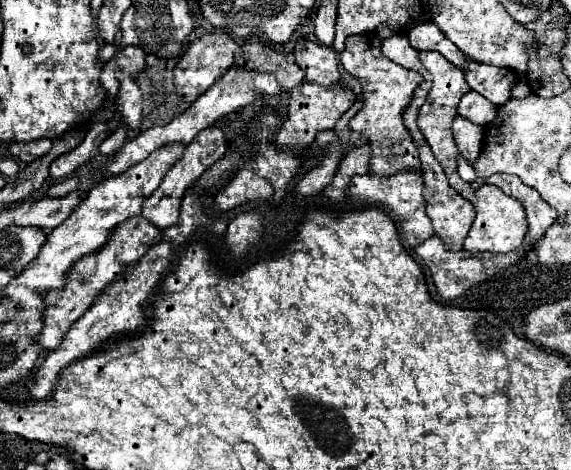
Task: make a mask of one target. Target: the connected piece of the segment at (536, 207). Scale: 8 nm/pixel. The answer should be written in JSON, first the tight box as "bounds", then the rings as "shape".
{"bounds":[487,175,555,249],"shape":[[[497,175],[501,177],[501,181],[487,181],[491,185],[499,185],[499,189],[503,189],[507,195],[519,199],[525,207],[527,213],[527,221],[529,221],[529,233],[527,233],[527,245],[529,249],[533,249],[535,239],[539,239],[539,235],[543,235],[543,231],[555,223],[555,209],[551,209],[541,195],[531,189],[529,185],[523,185],[521,181],[513,181],[513,175]]]}

